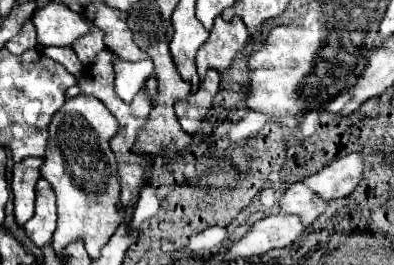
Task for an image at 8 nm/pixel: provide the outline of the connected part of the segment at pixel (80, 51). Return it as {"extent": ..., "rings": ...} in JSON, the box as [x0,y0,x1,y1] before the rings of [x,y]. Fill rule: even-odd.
{"extent":[73,20,105,66],"rings":[[[87,20],[89,24],[89,32],[85,36],[81,36],[79,40],[73,42],[73,50],[77,52],[79,60],[87,66],[87,64],[93,64],[97,52],[101,52],[101,48],[105,48],[103,44],[103,32],[101,28],[97,28],[91,20]]]}

